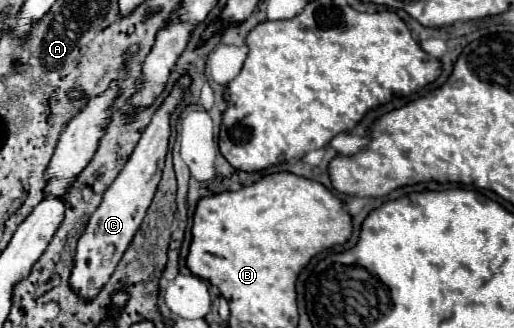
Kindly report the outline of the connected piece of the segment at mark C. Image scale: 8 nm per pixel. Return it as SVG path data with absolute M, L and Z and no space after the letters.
M182 76L174 84L172 92L168 94L164 104L154 114L148 128L142 132L142 138L140 138L138 146L134 148L132 156L128 158L124 170L116 176L112 186L104 192L104 198L100 202L100 206L90 216L90 220L88 220L88 224L86 224L78 244L76 244L74 266L72 266L70 280L68 280L70 288L76 290L80 300L92 300L100 292L100 288L108 282L114 268L118 266L124 250L132 242L136 230L140 228L142 218L144 218L144 214L146 214L146 210L152 202L152 196L156 192L156 186L160 182L162 168L164 168L164 158L166 158L168 138L170 138L170 114L182 102L182 96L184 96L182 92L188 86L190 86L188 76Z

